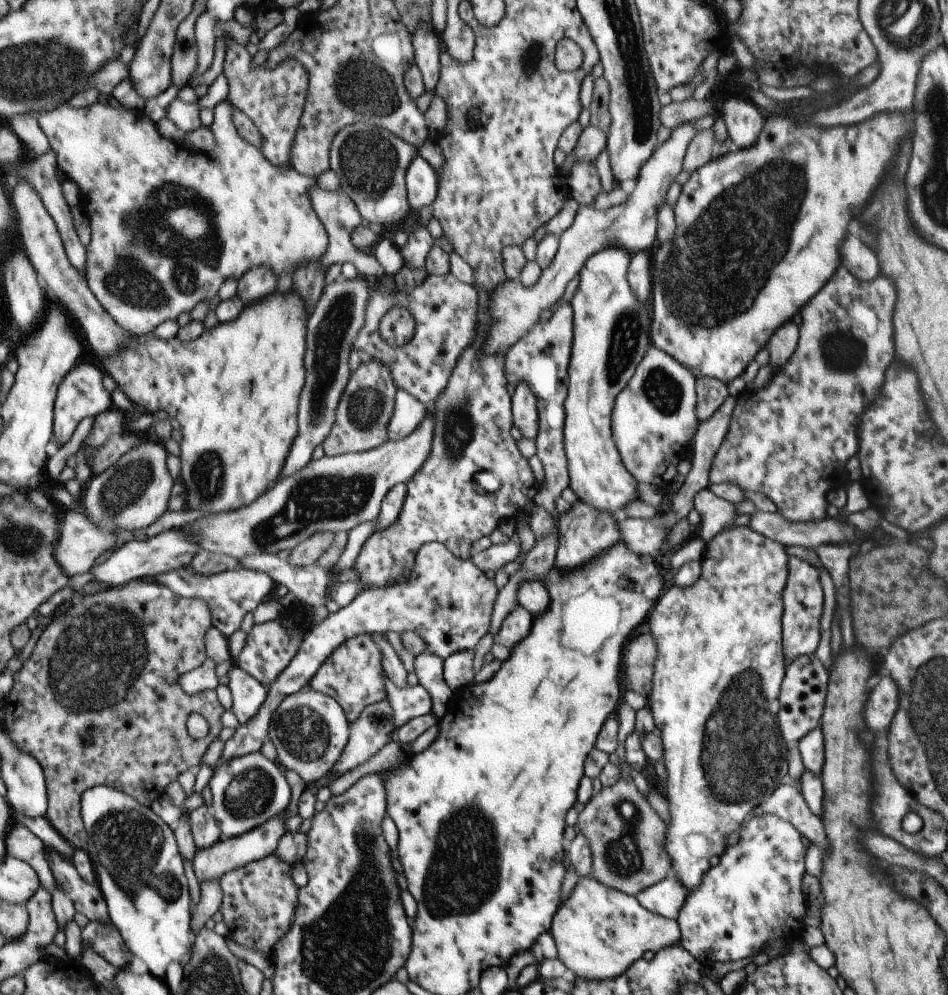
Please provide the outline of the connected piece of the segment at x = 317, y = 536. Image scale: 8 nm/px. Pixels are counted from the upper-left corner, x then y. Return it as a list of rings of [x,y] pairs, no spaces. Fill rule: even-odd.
[[[329,531],[313,533],[294,546],[286,560],[289,561],[289,564],[298,567],[313,565],[319,556],[329,548],[333,537],[334,534]]]

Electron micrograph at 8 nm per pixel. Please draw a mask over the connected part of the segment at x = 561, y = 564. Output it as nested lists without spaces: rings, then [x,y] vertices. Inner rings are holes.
[[[576,499],[570,504],[567,512],[558,516],[556,524],[557,548],[554,554],[554,564],[558,571],[572,571],[593,556],[597,556],[601,550],[613,546],[617,540],[620,540],[618,533],[619,518],[614,517],[611,513],[598,511]]]

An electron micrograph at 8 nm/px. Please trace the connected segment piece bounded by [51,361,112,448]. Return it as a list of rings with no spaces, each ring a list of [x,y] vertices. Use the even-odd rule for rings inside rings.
[[[76,362],[73,368],[61,379],[57,387],[53,403],[52,414],[52,438],[51,440],[59,448],[63,443],[69,440],[77,423],[85,416],[99,415],[100,412],[111,408],[112,402],[110,394],[105,391],[101,385],[103,373],[92,363]]]

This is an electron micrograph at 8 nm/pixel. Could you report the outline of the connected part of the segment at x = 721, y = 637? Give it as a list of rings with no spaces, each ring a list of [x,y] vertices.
[[[747,525],[733,526],[717,533],[709,542],[706,542],[704,554],[701,556],[701,576],[691,588],[670,586],[665,594],[659,596],[649,614],[649,628],[656,642],[656,659],[652,676],[652,689],[648,696],[650,714],[653,726],[660,730],[663,754],[663,764],[667,768],[667,782],[665,782],[665,798],[671,810],[671,822],[667,828],[665,840],[666,854],[669,855],[671,871],[675,871],[688,894],[698,887],[708,871],[709,857],[720,855],[725,848],[725,837],[729,832],[738,829],[749,816],[752,810],[762,801],[763,797],[771,793],[779,785],[779,780],[787,773],[786,744],[781,742],[780,726],[777,722],[778,694],[783,680],[784,665],[787,663],[782,653],[782,638],[780,620],[782,617],[782,592],[786,585],[789,558],[785,546],[776,540],[766,539],[765,536],[751,530]]]

